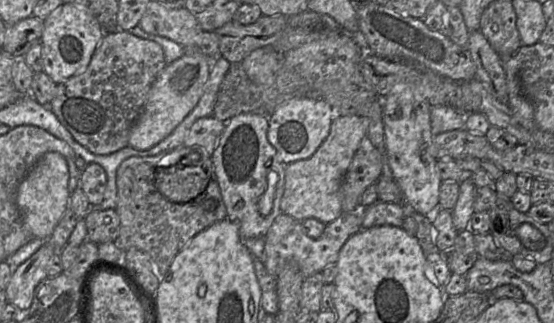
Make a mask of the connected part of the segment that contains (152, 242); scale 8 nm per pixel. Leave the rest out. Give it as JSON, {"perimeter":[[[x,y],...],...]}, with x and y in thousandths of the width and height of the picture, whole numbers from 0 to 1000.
{"perimeter":[[[300,477],[235,486],[217,508],[209,539],[209,656],[217,678],[213,752],[222,777],[245,768],[267,786],[291,854],[298,851],[312,799],[347,734],[410,675],[383,502],[377,517],[366,520],[375,545],[368,591],[347,622],[334,632],[312,628],[285,591],[280,567],[283,514]]]}

